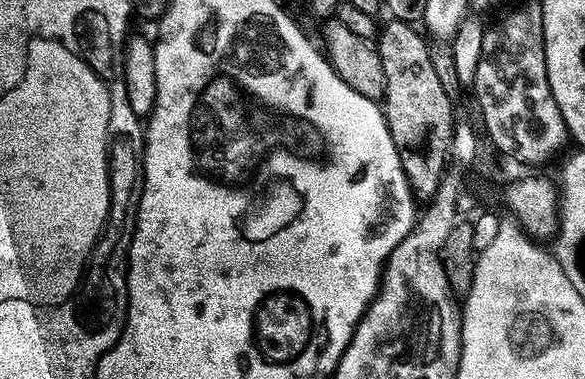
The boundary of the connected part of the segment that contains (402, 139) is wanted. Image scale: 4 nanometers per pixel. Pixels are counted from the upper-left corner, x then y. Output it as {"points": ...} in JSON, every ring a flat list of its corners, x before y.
{"points":[[387,20,387,23,385,23,384,26,382,23,381,31,377,36,377,49,381,56,381,60,383,61,383,67,385,68,385,92,381,99,381,109,383,111,383,117,387,120,389,132,393,136,393,144,397,148,397,156,401,156,401,168,405,172,408,184,411,186,411,193,415,195,416,199,430,200,434,198,436,192,439,191,439,185,442,184,445,177,445,171,443,171,443,169,446,168,447,162,449,163,449,155,451,153,451,133,453,133,457,125,457,117,455,118,454,112,451,111,453,99,445,94,444,85,441,84,440,77,436,75,436,69,433,68,433,60,431,59,433,53,432,47,427,47,428,39,424,37,422,33,419,35,415,30,418,29,409,22]]}

